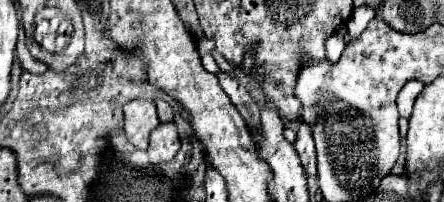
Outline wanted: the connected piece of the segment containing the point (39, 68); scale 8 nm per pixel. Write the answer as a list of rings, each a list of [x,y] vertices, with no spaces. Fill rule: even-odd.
[[[20,30],[20,36],[18,36],[16,52],[18,52],[18,60],[20,60],[20,64],[22,64],[22,68],[24,68],[26,72],[30,72],[30,74],[44,74],[44,72],[48,70],[48,66],[46,66],[44,62],[34,60],[34,58],[30,56],[30,52],[28,52],[28,48],[26,48],[26,44],[24,44],[24,32],[22,32],[22,30]]]

